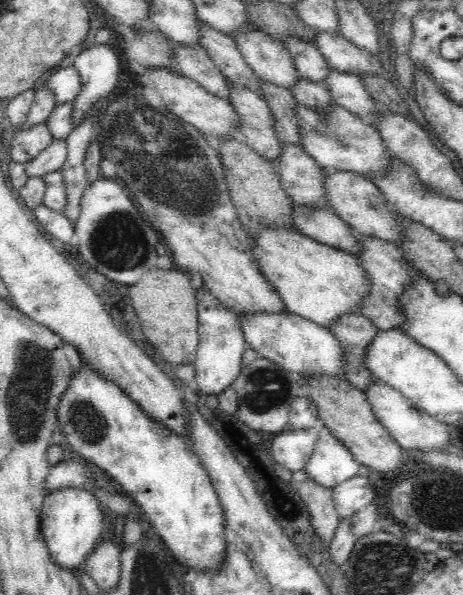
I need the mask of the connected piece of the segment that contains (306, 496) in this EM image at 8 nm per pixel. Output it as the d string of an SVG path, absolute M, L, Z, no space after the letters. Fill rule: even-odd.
M312 479L296 483L296 489L302 500L308 505L311 525L314 527L315 533L324 542L331 542L340 522L333 501L333 489L326 488Z

